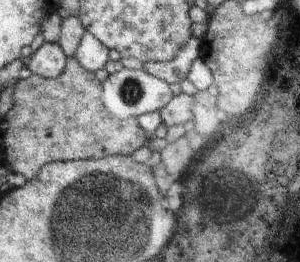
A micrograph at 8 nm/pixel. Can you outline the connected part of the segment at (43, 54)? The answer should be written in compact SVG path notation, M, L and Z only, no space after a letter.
M58 42L44 43L32 54L28 67L33 74L56 79L67 69L68 60Z

